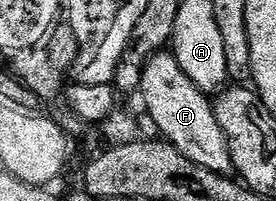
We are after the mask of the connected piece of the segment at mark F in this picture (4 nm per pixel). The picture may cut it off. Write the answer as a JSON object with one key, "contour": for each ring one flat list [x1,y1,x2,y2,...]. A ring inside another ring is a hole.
{"contour":[[170,51,159,52,151,59,145,68,139,92,147,107,146,115,151,116,155,123,154,131,167,143,181,150,189,162,197,162,197,166,205,166,205,170,220,172,222,176,231,176,235,172,225,130,221,130,221,122,217,122,215,117,212,97,193,86,185,70,177,66,177,58]]}

